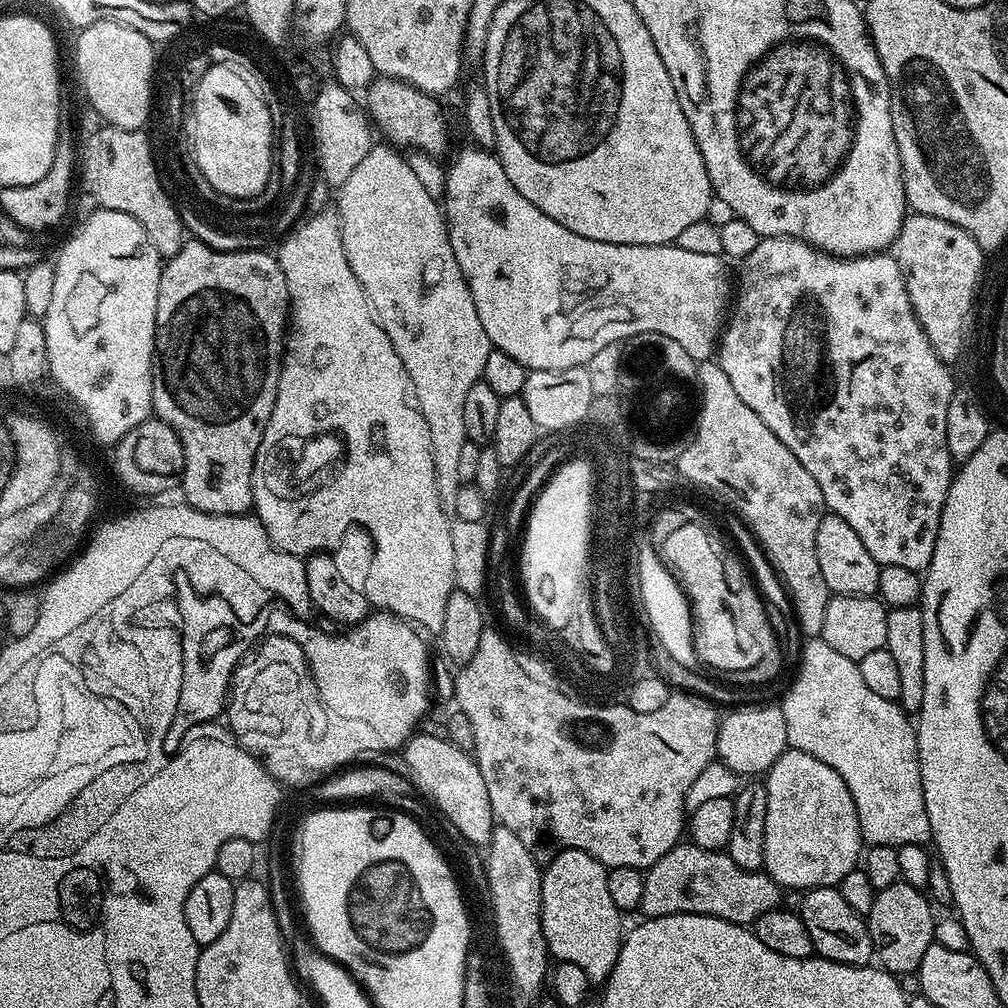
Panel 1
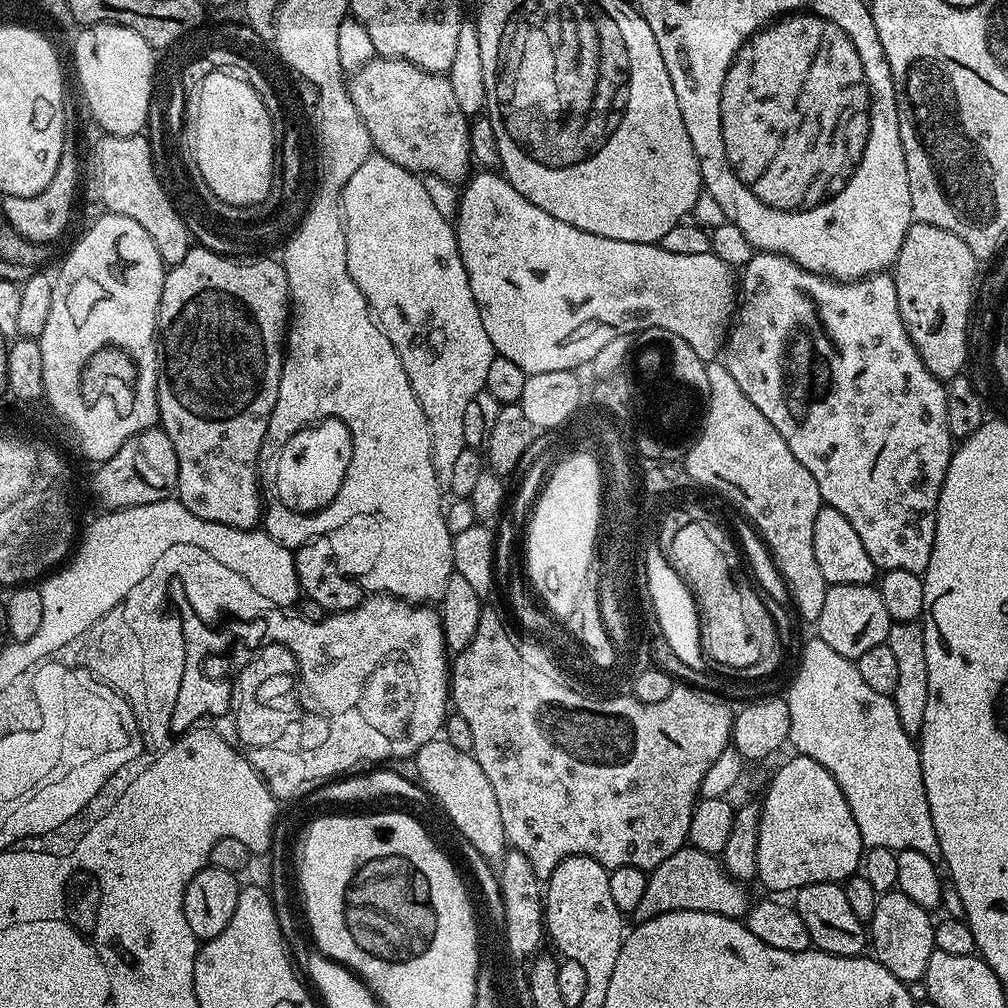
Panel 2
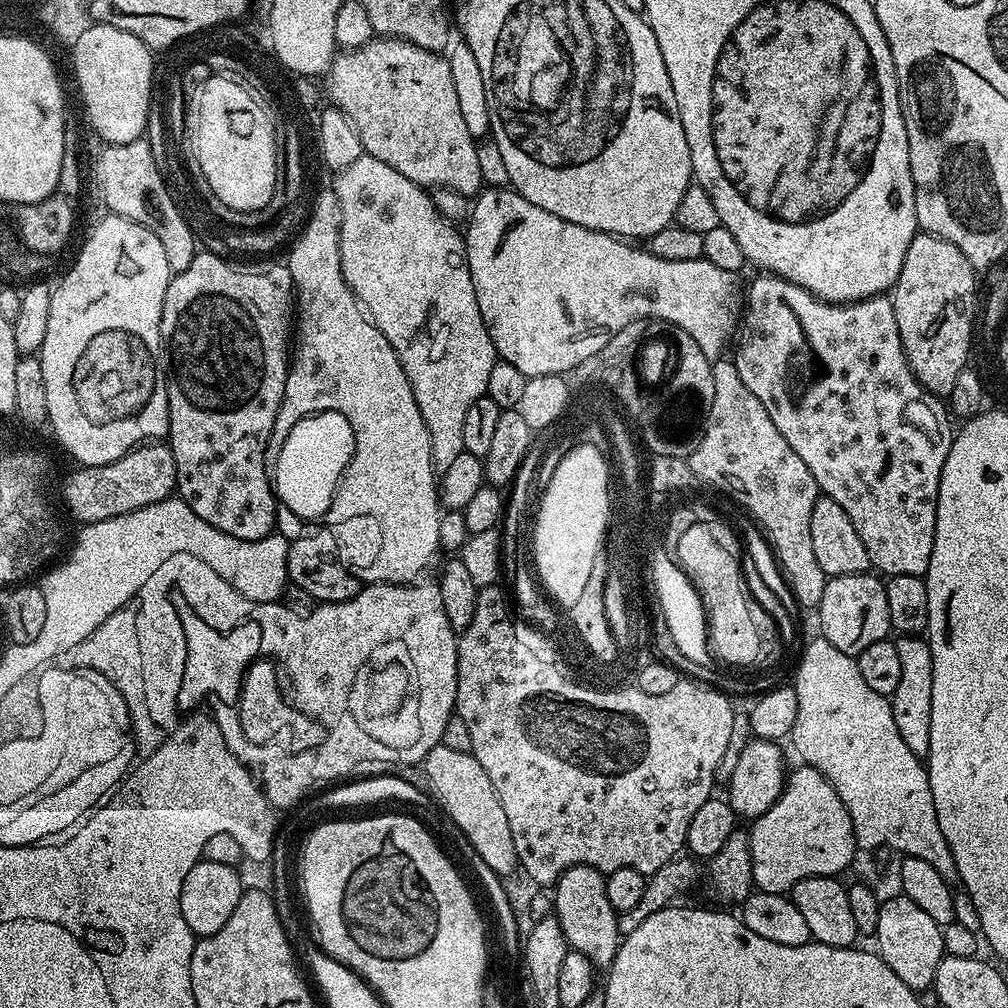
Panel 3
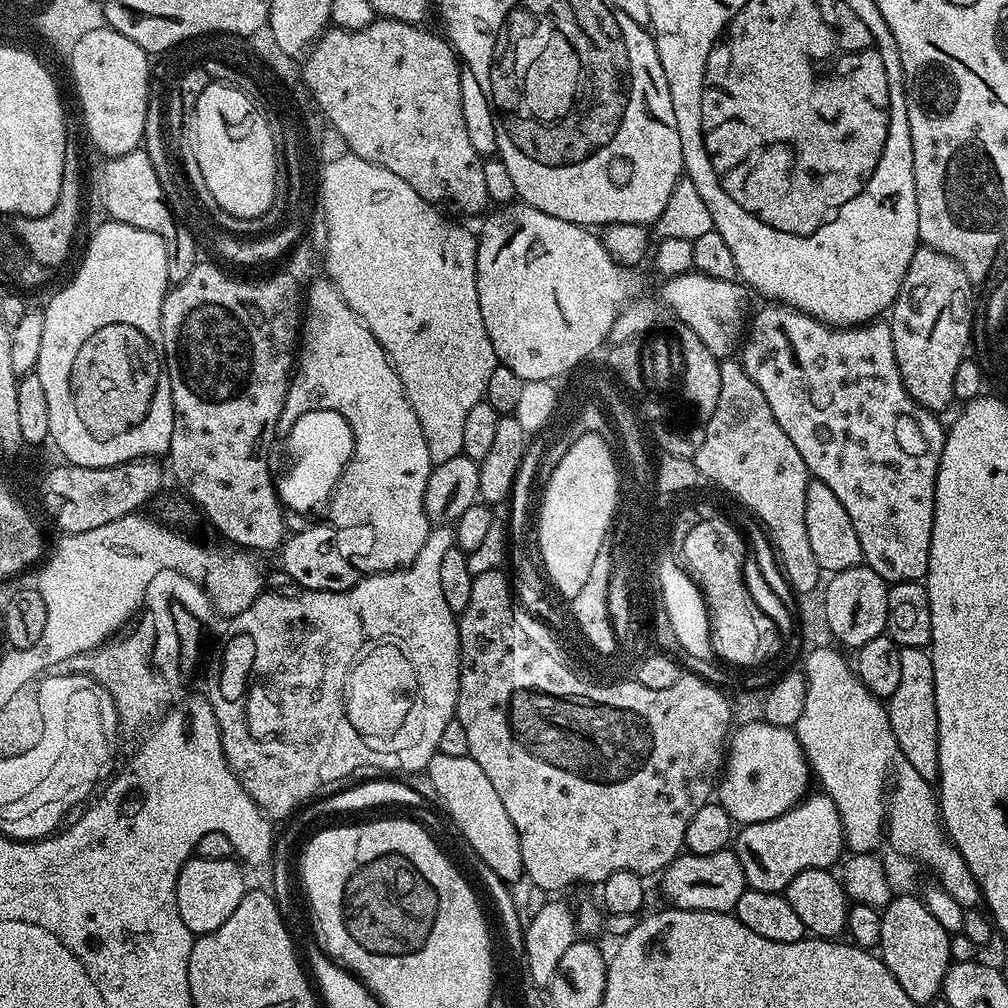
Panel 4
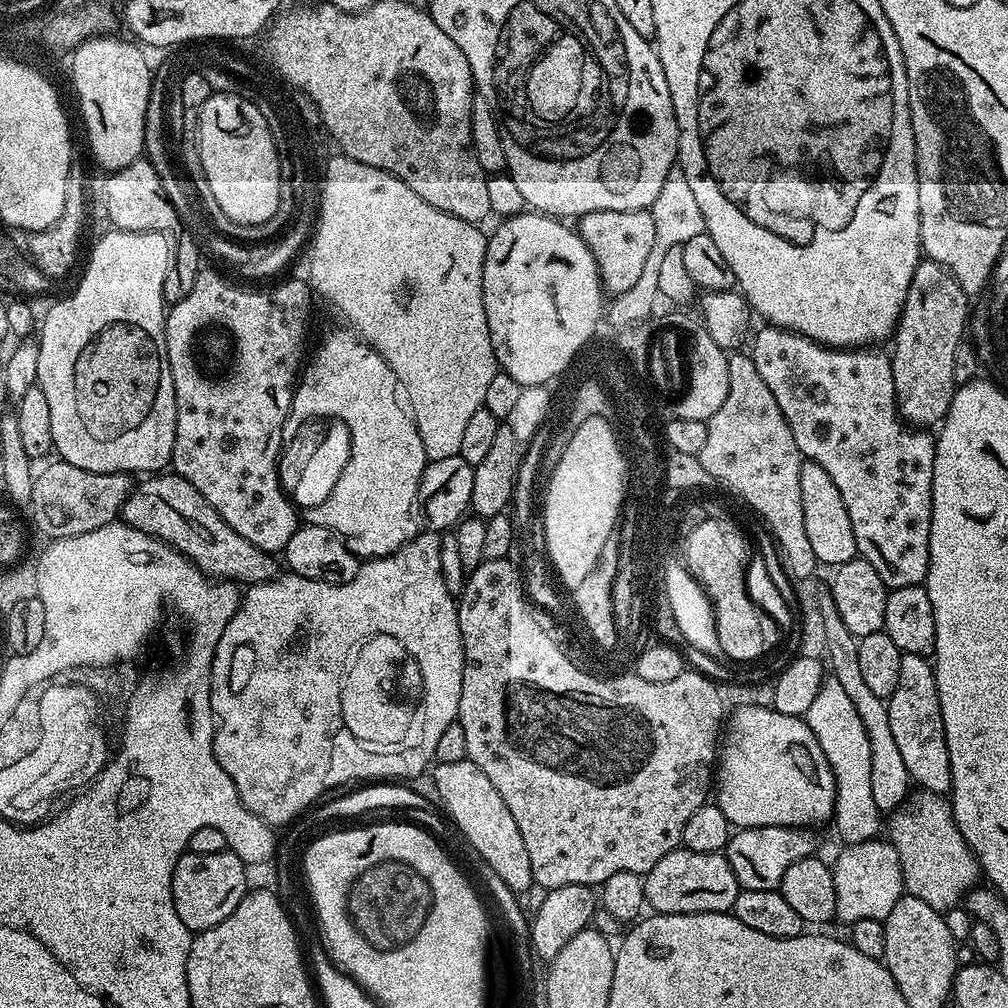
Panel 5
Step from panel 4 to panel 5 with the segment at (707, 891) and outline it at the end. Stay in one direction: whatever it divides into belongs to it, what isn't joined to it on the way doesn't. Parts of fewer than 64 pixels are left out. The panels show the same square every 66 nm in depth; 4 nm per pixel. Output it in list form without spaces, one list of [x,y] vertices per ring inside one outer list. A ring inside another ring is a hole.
[[[683,846],[666,854],[666,858],[658,858],[656,865],[644,876],[644,898],[647,907],[656,914],[731,912],[741,890],[724,852],[698,854]]]

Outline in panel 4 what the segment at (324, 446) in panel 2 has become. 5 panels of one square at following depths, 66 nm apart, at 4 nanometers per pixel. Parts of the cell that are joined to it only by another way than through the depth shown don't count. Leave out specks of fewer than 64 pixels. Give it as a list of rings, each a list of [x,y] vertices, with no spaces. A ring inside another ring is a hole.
[[[314,410],[300,415],[287,432],[294,462],[288,474],[277,481],[280,501],[291,513],[323,511],[331,503],[332,492],[353,456],[353,431],[350,424],[337,411]]]

